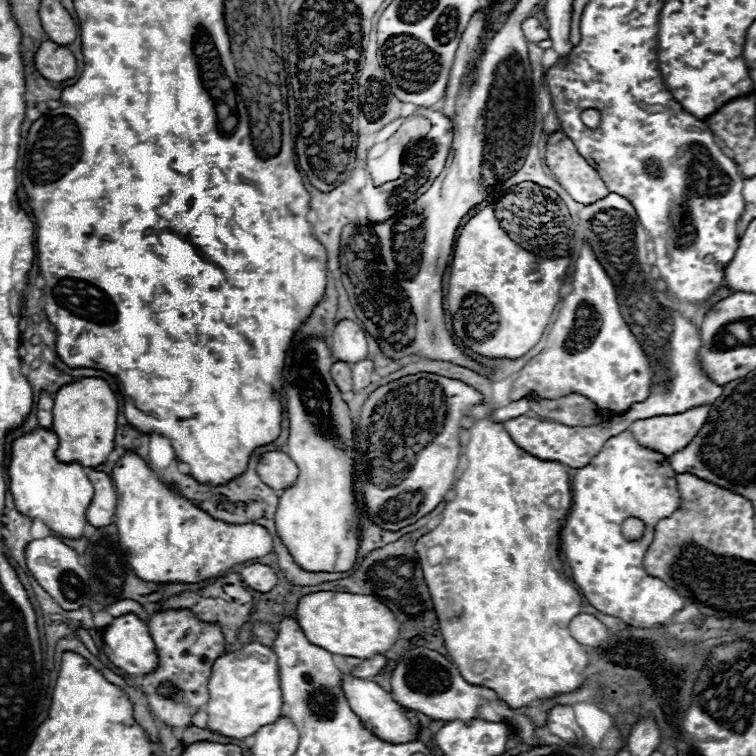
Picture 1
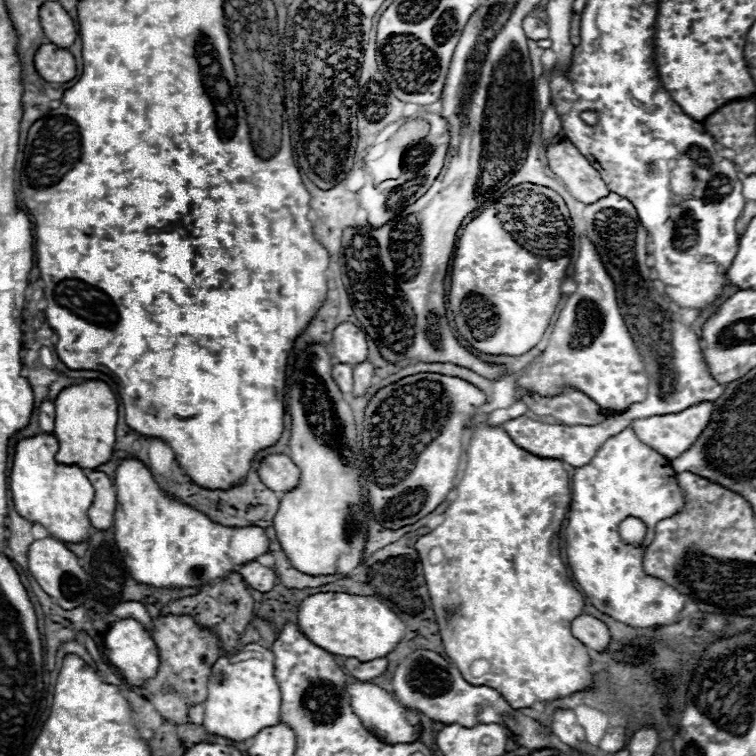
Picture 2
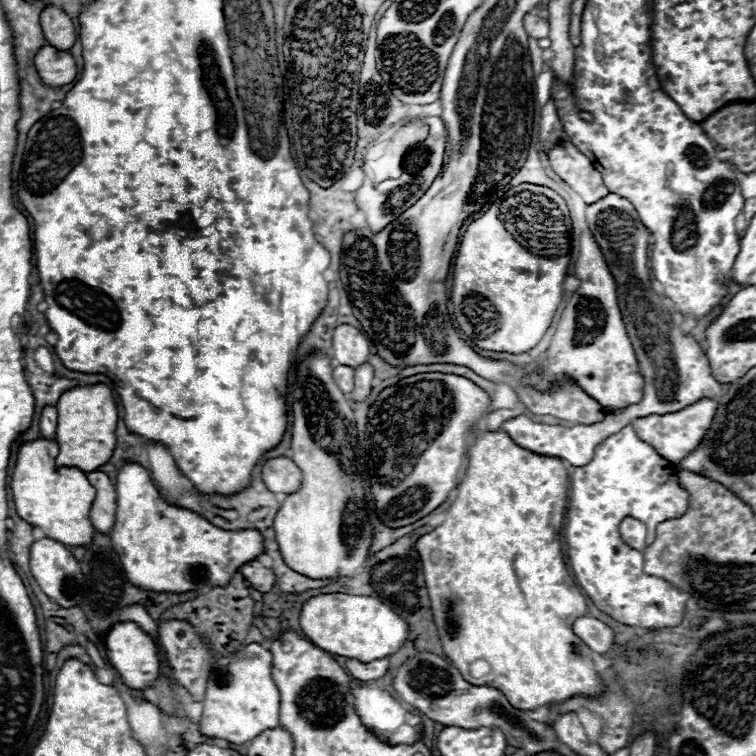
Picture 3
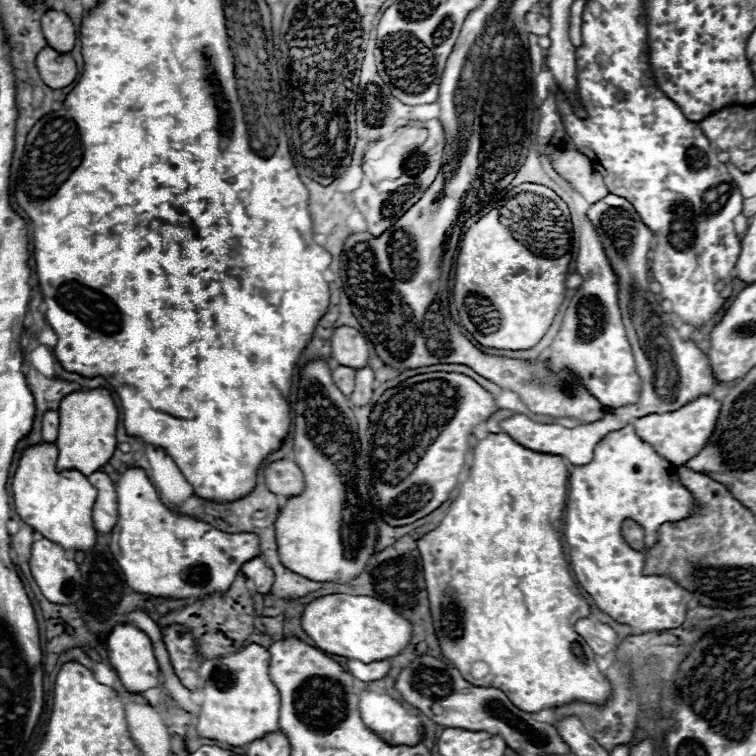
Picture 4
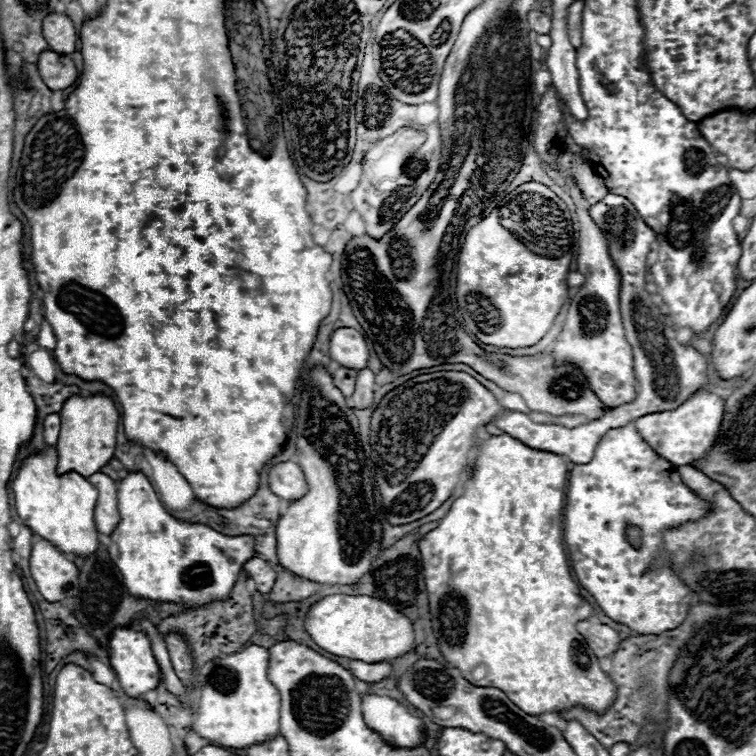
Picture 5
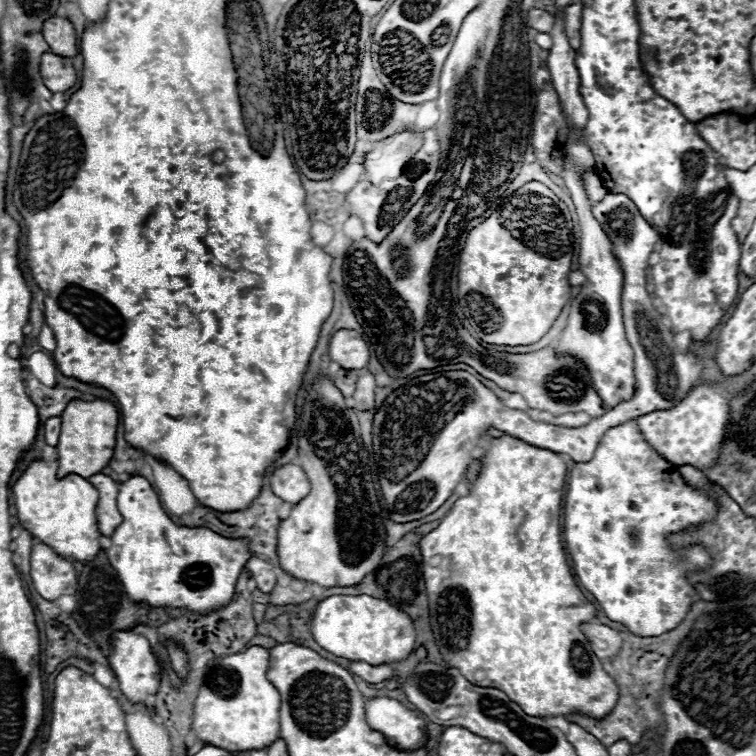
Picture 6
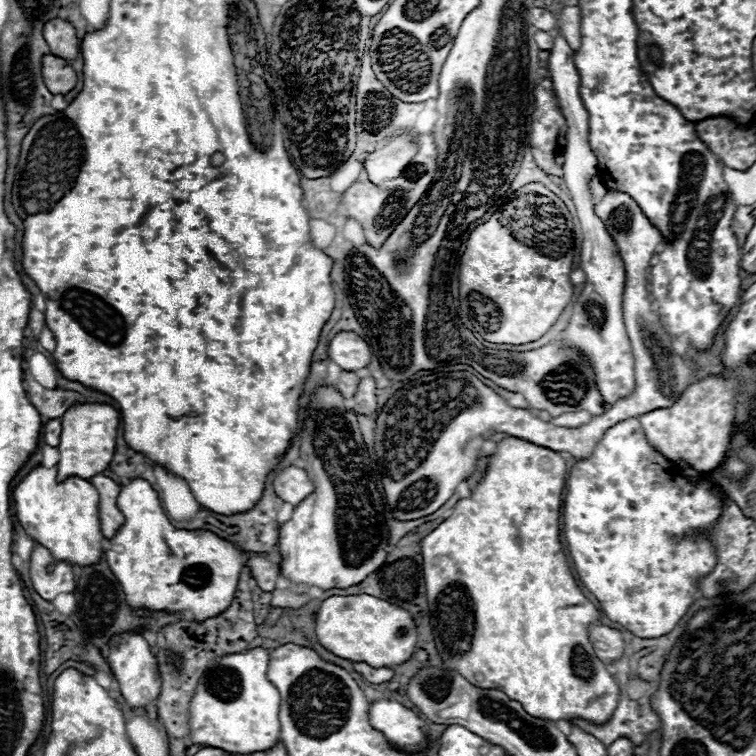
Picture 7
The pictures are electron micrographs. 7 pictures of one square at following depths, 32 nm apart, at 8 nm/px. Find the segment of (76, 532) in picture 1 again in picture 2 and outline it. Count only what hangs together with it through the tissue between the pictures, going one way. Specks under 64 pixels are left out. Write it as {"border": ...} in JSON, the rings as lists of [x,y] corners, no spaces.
{"border":[[[38,434],[34,438],[20,440],[16,444],[14,466],[10,474],[10,490],[14,498],[16,512],[32,524],[42,524],[48,534],[60,542],[84,542],[90,540],[90,520],[88,508],[94,500],[94,488],[86,478],[84,470],[78,466],[56,464],[54,456],[58,452],[56,436]]]}

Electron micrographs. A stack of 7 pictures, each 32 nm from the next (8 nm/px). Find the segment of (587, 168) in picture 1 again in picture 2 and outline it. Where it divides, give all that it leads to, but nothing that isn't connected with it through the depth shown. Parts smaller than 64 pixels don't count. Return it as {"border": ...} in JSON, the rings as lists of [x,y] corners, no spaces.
{"border":[[[554,138],[546,152],[550,170],[564,182],[572,196],[584,204],[592,204],[608,196],[608,188],[602,182],[598,170],[592,168],[586,156],[568,138]]]}

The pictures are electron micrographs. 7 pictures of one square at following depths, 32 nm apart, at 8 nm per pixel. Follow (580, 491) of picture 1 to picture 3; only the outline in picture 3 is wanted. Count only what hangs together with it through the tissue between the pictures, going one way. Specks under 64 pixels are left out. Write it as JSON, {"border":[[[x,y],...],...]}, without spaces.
{"border":[[[630,424],[604,440],[596,448],[592,462],[574,468],[566,508],[568,562],[576,582],[598,610],[642,630],[678,626],[684,620],[690,594],[664,578],[644,574],[642,552],[630,548],[618,528],[626,516],[636,518],[646,526],[646,544],[652,544],[656,540],[656,526],[664,520],[680,518],[686,510],[688,492],[678,484],[674,464],[642,442]]]}

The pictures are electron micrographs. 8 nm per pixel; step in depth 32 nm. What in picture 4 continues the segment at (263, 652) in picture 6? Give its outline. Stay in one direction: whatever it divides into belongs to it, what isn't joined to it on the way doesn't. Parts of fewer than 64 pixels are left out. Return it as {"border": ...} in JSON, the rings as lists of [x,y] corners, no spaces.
{"border":[[[258,644],[246,646],[242,652],[218,658],[216,666],[202,690],[202,708],[196,718],[196,732],[202,738],[218,740],[230,746],[244,746],[268,732],[278,730],[280,694],[268,676],[270,652]]]}

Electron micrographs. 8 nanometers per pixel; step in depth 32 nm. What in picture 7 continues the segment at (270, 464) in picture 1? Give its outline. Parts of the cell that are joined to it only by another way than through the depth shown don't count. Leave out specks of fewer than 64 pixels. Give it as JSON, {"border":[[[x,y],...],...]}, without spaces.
{"border":[[[288,466],[286,470],[282,470],[276,476],[274,490],[284,502],[290,502],[292,506],[298,506],[314,490],[314,484],[302,468]]]}

